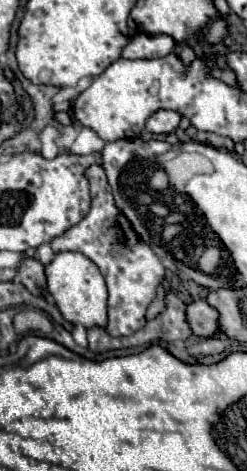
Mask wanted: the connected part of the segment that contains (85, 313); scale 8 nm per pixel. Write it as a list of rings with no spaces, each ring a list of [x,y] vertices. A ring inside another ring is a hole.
[[[60,252],[56,254],[56,258],[46,266],[46,276],[48,276],[48,292],[52,294],[52,298],[56,300],[58,310],[62,312],[62,316],[72,322],[72,324],[82,324],[86,330],[100,326],[106,326],[106,284],[104,278],[100,274],[100,270],[96,270],[96,264],[88,258],[84,258],[84,254],[76,254],[76,252]]]

